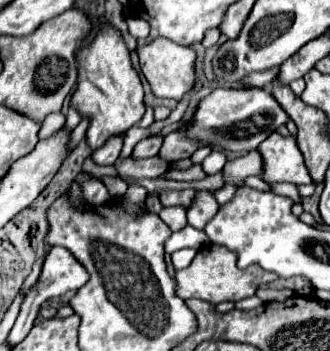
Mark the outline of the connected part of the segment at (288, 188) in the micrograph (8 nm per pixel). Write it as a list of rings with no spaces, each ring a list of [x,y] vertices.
[[[271,183],[269,187],[271,187],[273,193],[283,193],[283,195],[287,195],[287,197],[295,197],[295,203],[301,201],[301,195],[299,195],[297,187],[291,185],[291,183]]]

